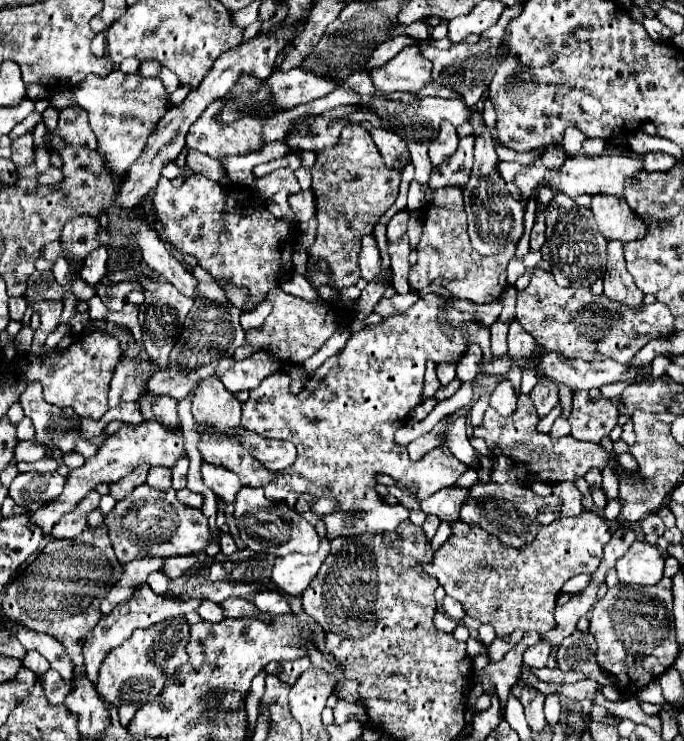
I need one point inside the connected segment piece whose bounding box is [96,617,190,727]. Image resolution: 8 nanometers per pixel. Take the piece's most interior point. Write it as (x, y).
(134, 673)

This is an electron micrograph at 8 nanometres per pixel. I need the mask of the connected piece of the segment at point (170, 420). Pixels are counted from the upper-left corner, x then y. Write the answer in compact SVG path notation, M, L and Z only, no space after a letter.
M144 389L138 403L140 403L140 411L146 417L146 421L158 419L158 421L164 421L164 425L172 425L172 429L180 427L178 415L176 415L176 401L172 401L172 397L150 395Z

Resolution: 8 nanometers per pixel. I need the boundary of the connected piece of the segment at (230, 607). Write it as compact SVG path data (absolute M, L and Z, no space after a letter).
M230 597L230 599L222 601L220 607L224 609L226 619L260 619L264 623L274 623L274 619L276 619L274 615L258 611L258 607L250 599Z

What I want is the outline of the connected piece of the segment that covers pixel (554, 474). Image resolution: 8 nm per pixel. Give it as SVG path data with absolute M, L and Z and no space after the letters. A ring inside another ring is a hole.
M528 395L518 397L518 409L516 409L516 415L512 415L512 417L500 417L494 409L486 409L482 427L474 429L474 435L482 437L488 443L490 457L496 463L492 481L522 483L522 487L530 487L536 479L546 481L546 483L576 481L578 477L584 477L584 473L588 469L598 467L602 471L608 465L610 455L602 449L600 443L578 441L572 435L552 441L550 435L542 435L536 431L538 421L540 419L536 415L532 399ZM498 457L500 457L500 465L498 465Z

